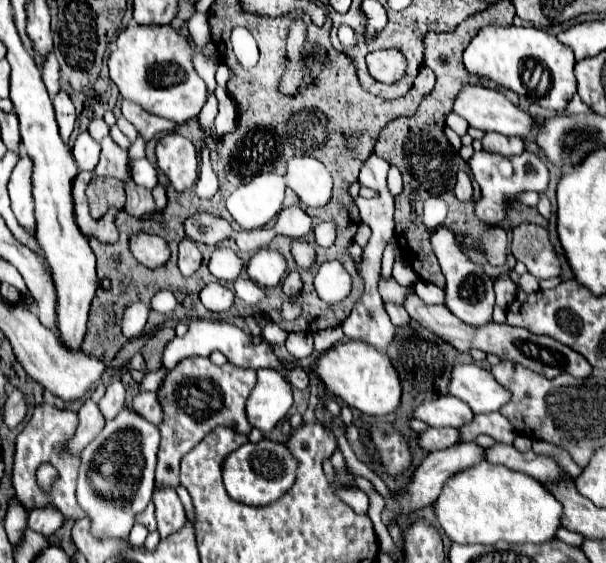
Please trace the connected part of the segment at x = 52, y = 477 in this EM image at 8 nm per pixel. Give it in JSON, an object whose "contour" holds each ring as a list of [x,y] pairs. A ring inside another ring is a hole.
{"contour":[[[42,464],[40,468],[38,468],[38,484],[40,484],[40,488],[44,488],[44,490],[50,490],[52,488],[52,484],[58,480],[58,470],[54,472],[54,468],[52,466],[48,466],[48,464]]]}

